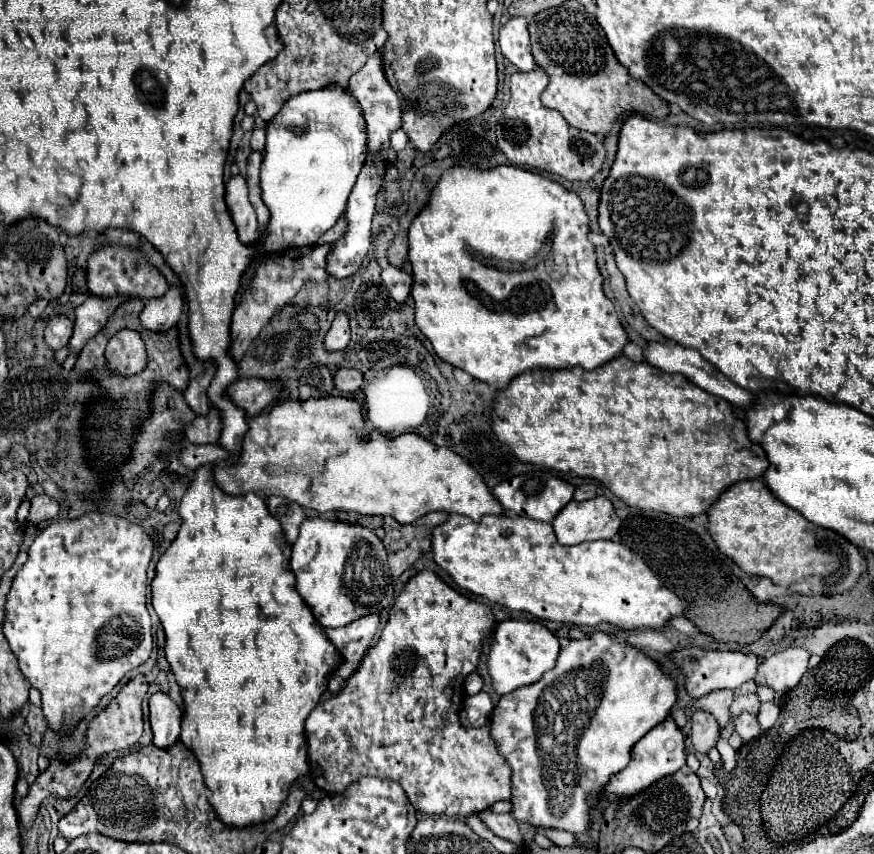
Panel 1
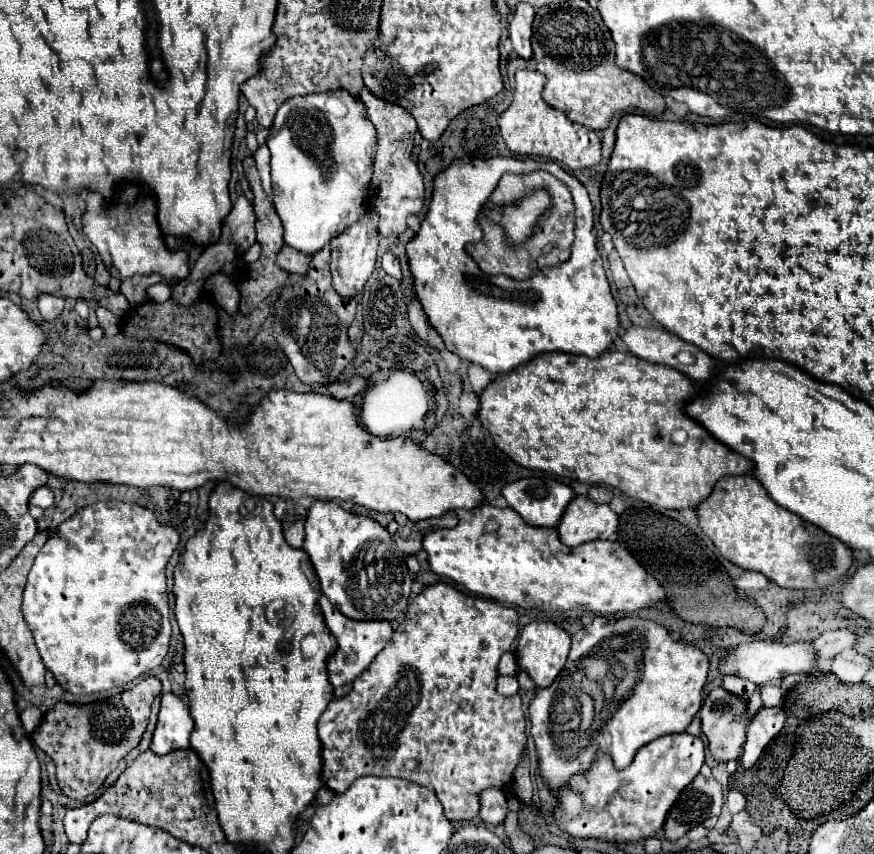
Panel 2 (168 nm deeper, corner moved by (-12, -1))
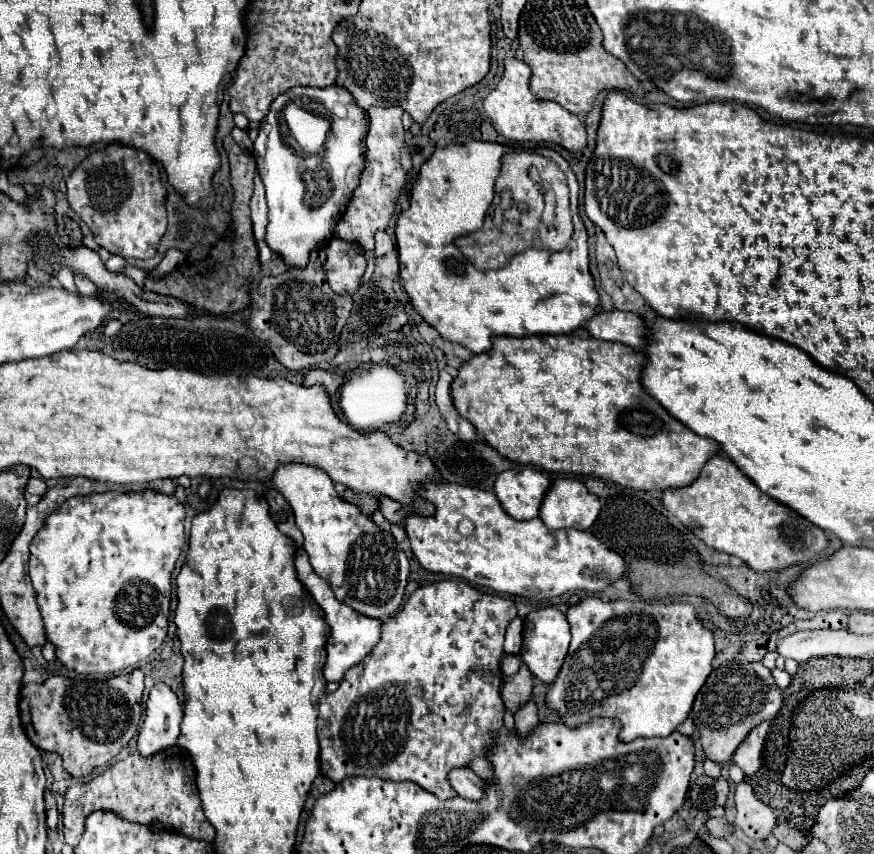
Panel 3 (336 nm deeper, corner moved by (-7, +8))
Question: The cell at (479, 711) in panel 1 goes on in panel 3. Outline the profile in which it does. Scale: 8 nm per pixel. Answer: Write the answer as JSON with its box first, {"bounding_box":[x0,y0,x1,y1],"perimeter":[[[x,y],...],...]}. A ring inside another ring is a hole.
{"bounding_box":[502,655,522,675],"perimeter":[[[504,655],[502,659],[502,673],[504,675],[514,675],[520,669],[522,657],[520,655]]]}

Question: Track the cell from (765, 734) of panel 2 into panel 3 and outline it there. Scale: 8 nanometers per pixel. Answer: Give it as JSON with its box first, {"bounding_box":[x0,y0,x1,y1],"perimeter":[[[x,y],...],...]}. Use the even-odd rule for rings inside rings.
{"bounding_box":[732,721,770,775],"perimeter":[[[764,721],[762,725],[758,725],[748,737],[746,741],[736,749],[732,761],[746,773],[746,775],[754,775],[760,767],[762,767],[762,745],[766,739],[766,733],[770,729],[770,721]]]}

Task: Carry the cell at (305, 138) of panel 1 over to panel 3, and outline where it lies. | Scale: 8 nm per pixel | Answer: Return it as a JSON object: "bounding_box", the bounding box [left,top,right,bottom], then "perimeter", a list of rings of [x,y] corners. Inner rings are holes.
{"bounding_box":[254,85,368,269],"perimeter":[[[330,85],[324,89],[318,87],[292,87],[286,93],[278,95],[270,105],[270,113],[260,123],[260,135],[254,143],[254,157],[258,165],[260,179],[266,189],[268,203],[268,227],[264,241],[268,247],[282,257],[288,267],[304,269],[308,263],[308,255],[314,249],[324,247],[332,235],[338,219],[342,217],[348,199],[358,185],[358,175],[354,175],[352,167],[358,165],[364,169],[364,137],[368,133],[368,113],[360,109],[354,97],[338,85]],[[296,101],[314,101],[324,105],[330,119],[330,133],[324,145],[324,153],[318,155],[318,173],[324,173],[330,181],[330,187],[310,187],[304,181],[304,173],[310,171],[310,157],[300,157],[290,145],[280,139],[280,113],[282,109]]]}

